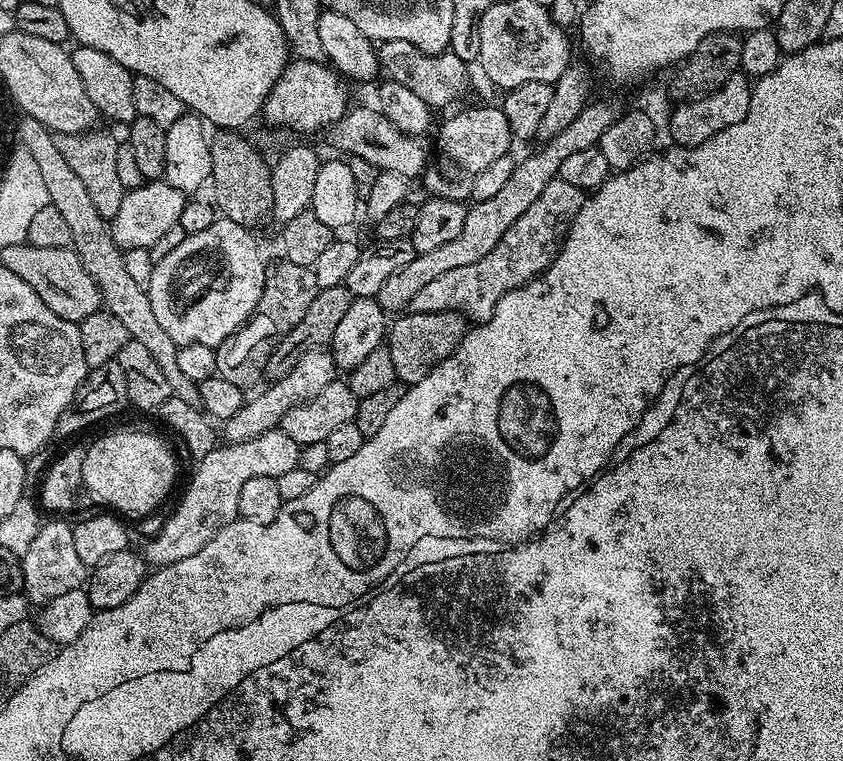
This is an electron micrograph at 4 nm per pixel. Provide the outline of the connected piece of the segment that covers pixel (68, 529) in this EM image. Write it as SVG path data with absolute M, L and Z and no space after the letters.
M50 518L41 523L34 541L21 557L23 591L33 605L45 606L54 598L67 594L70 590L83 587L87 581L88 566L82 562L75 551L72 524L62 520L65 519Z

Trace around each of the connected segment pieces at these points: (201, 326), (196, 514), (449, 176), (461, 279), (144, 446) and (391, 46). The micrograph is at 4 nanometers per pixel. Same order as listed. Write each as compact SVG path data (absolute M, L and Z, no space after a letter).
M216 218L206 230L187 235L180 246L152 265L152 277L146 285L150 306L162 330L170 334L176 345L201 344L215 348L252 317L258 306L258 298L262 298L266 271L266 260L260 257L260 248L252 235L249 229L238 226L238 222Z
M275 428L250 438L250 442L237 444L221 443L210 454L206 454L195 465L196 473L180 500L180 505L168 516L168 521L160 528L160 533L142 548L142 555L149 565L165 568L168 564L182 562L190 554L198 554L218 530L222 530L240 515L238 494L242 485L250 478L281 476L286 470L294 470L299 462L301 445L289 438L283 430Z
M503 107L464 108L455 112L451 113L453 116L441 126L436 136L434 155L422 173L422 181L433 196L467 201L472 195L472 182L486 166L510 152L514 137Z
M559 178L552 180L550 186L538 194L530 210L526 210L526 214L522 214L506 234L502 234L502 242L498 242L486 258L478 258L478 262L470 266L461 266L434 278L434 282L410 298L407 311L418 314L459 312L476 324L486 322L494 314L494 306L498 306L500 299L510 294L510 290L530 283L552 265L564 237L568 235L568 227L574 222L578 210L582 210L585 199L585 189L570 186L570 182Z
M116 428L105 436L100 436L92 445L84 448L82 462L84 492L96 504L105 504L105 509L121 517L148 516L168 495L176 484L176 456L172 448L160 436L152 432L143 432L140 428Z
M386 40L379 45L378 55L383 75L394 82L402 82L402 86L406 86L412 93L418 94L418 98L422 98L422 102L426 102L429 108L433 110L448 107L448 109L451 109L453 107L451 104L468 88L469 65L462 58L454 55L451 50L446 52L423 52L418 50L418 46L410 46L410 42Z

